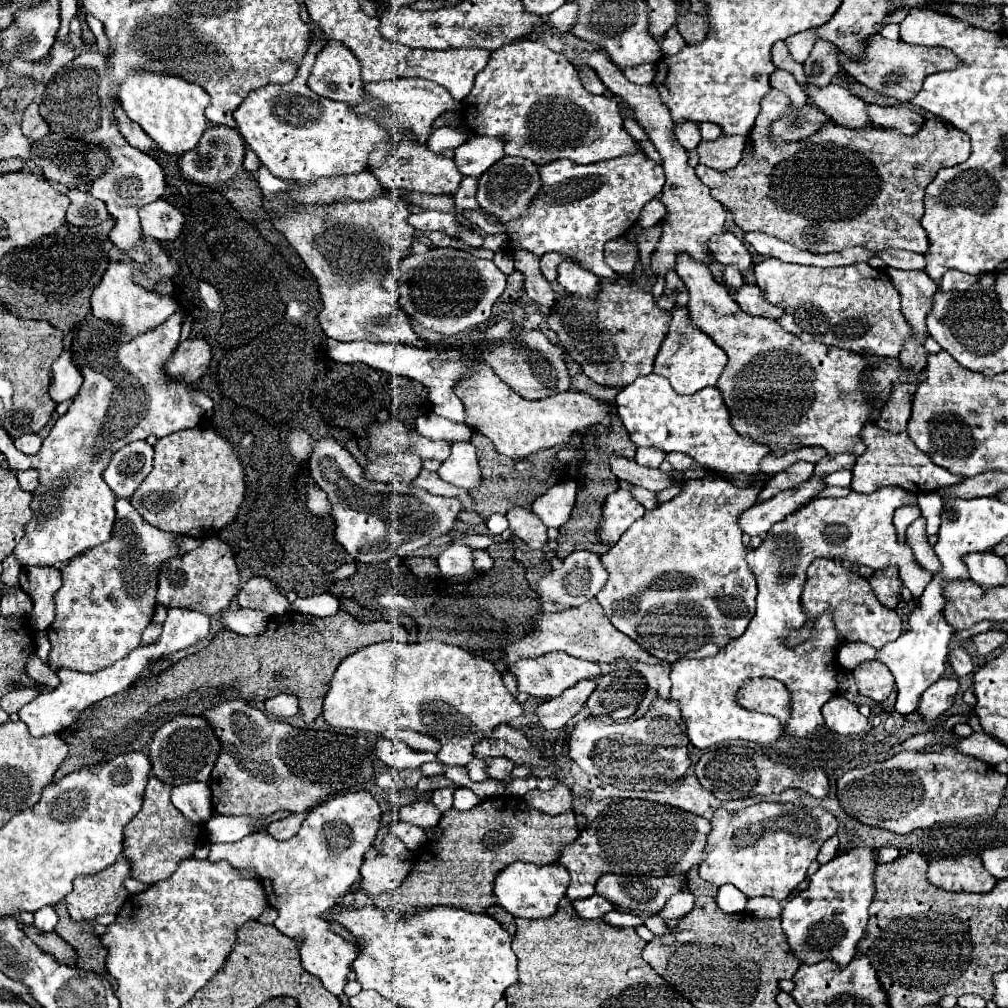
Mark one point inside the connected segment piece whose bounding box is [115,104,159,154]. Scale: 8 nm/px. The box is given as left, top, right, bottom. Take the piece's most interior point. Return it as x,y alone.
134,134

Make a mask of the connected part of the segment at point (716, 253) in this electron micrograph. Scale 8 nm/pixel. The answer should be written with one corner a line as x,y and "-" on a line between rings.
721,232
711,236
709,240
709,252
715,262
723,266
737,266
741,272
745,272
751,266
751,254
745,248
745,244
733,234
733,232

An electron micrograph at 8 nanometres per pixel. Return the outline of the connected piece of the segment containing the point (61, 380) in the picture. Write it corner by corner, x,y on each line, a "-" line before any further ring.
63,352
55,364
53,364
53,378
51,378
51,388
49,388
49,396
61,404
65,400
75,398
75,394
81,388
83,376
79,374
77,366
71,362
71,352

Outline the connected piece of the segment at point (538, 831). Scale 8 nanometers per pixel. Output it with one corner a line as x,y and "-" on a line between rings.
505,794
481,800
473,810
467,812
459,812
455,808
445,812
439,820
439,828
443,830
441,838
427,842
415,852
415,868
399,890
375,898
355,892
355,904
351,908
375,904
383,910
407,916
417,908
443,904
463,908
467,912
485,912
495,904
493,880
499,870
517,860
537,866
553,864
559,848
579,836
573,812
551,816
531,808
523,798

